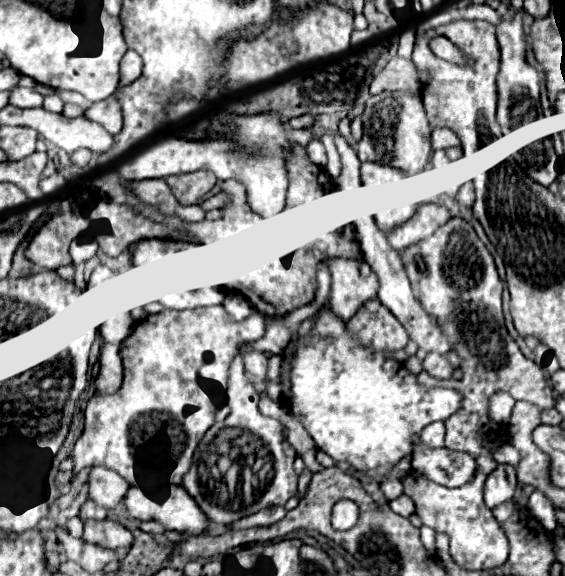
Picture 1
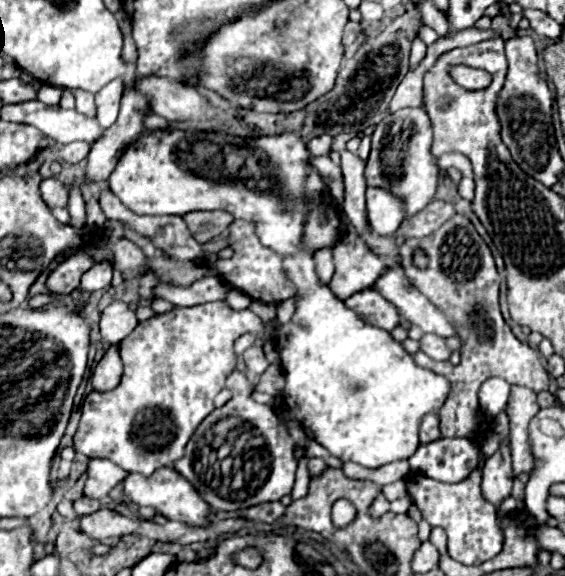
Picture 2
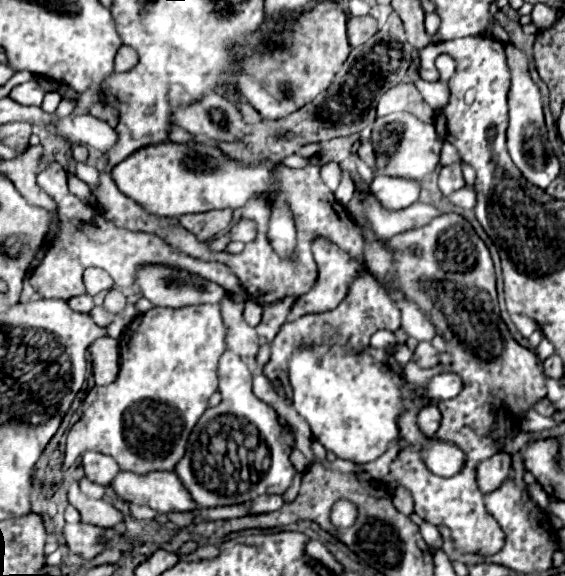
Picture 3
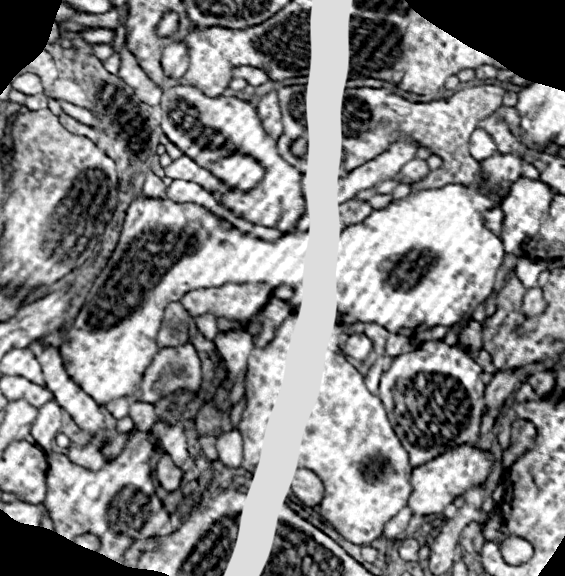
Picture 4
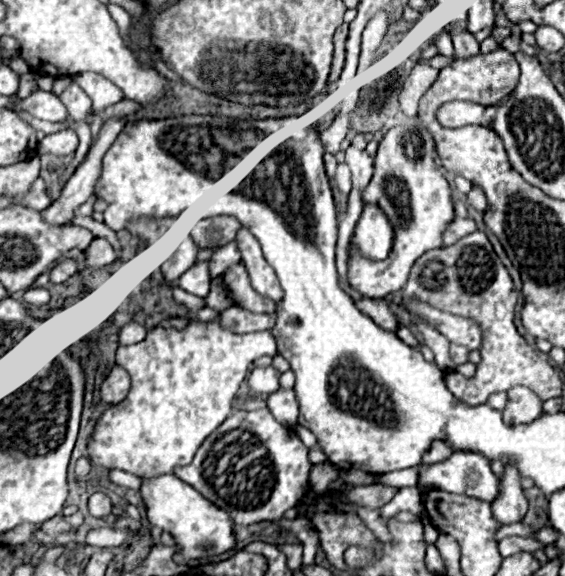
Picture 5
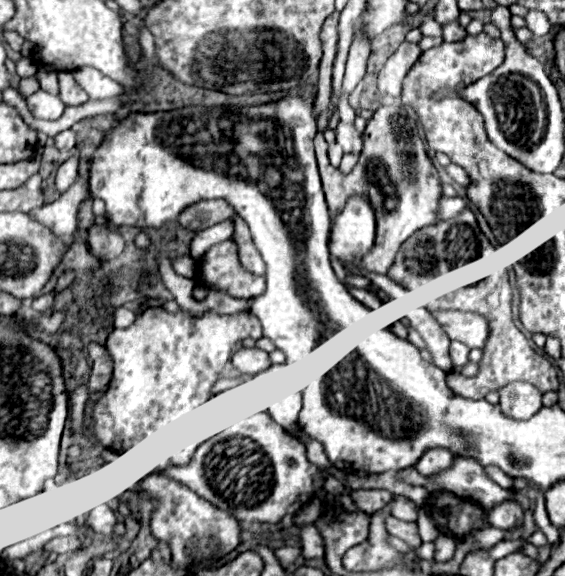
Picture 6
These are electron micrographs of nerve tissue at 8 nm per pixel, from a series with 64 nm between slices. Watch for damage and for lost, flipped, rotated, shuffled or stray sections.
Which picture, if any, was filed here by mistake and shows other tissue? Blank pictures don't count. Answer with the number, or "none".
none

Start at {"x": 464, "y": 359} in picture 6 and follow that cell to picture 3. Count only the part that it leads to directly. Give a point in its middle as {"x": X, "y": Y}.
{"x": 425, "y": 354}

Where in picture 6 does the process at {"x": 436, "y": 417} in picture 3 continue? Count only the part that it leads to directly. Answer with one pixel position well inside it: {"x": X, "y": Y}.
{"x": 439, "y": 459}

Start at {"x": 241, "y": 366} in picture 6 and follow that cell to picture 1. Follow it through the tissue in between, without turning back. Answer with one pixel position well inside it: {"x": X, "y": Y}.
{"x": 255, "y": 361}

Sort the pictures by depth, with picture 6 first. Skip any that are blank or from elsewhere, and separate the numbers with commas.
6, 5, 4, 2, 1, 3

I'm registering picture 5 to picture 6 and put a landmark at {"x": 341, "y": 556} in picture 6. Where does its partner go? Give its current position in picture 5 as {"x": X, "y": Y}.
{"x": 342, "y": 555}

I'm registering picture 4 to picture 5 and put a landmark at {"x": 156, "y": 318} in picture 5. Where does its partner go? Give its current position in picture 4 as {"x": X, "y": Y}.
{"x": 230, "y": 415}

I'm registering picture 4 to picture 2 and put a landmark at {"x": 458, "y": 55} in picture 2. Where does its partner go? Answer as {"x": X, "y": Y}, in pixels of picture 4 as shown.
{"x": 133, "y": 29}

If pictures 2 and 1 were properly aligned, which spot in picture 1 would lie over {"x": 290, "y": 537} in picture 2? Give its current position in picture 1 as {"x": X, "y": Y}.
{"x": 292, "y": 543}

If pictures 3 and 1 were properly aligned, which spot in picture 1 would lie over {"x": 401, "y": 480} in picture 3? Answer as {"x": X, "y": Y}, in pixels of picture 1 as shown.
{"x": 403, "y": 485}

